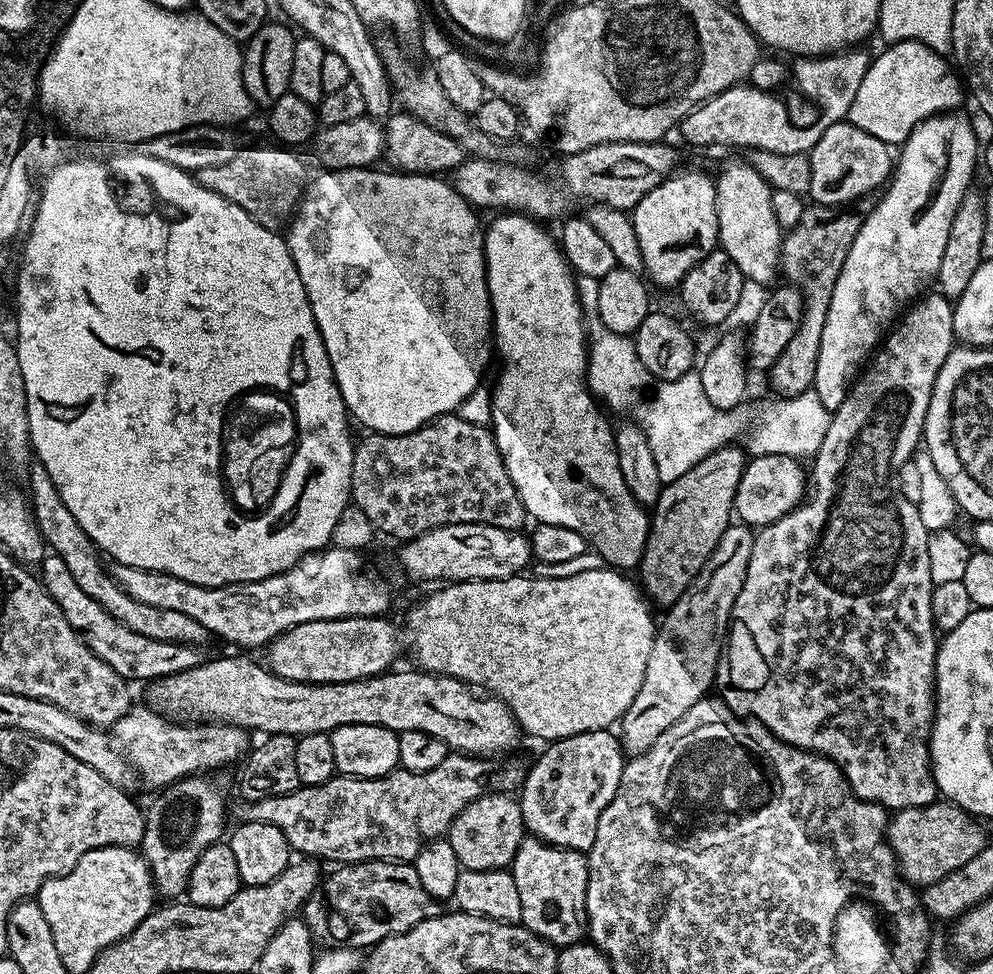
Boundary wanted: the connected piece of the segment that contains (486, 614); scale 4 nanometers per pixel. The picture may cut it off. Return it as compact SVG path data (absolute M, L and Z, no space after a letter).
M605 566L598 570L588 570L586 573L574 574L573 577L562 578L540 578L537 580L536 576L532 574L521 574L518 576L511 576L505 580L457 580L455 582L445 583L437 592L429 594L425 600L420 600L408 612L408 632L412 635L412 644L420 651L419 667L425 672L433 673L437 676L453 676L456 680L463 680L466 684L471 684L477 689L483 690L485 693L491 694L498 700L504 701L504 705L512 711L514 718L520 723L521 729L525 733L528 732L532 736L537 736L543 742L551 742L554 740L561 740L562 738L570 738L574 734L582 734L583 732L593 732L599 728L608 730L617 722L624 719L626 710L630 706L630 702L634 702L634 698L638 694L638 686L642 686L642 677L646 675L646 658L650 658L650 646L654 646L654 638L656 637L656 629L658 627L657 621L652 621L653 609L650 607L649 601L642 595L641 589L635 583L632 584L627 580L625 573L620 570L613 570L611 567Z

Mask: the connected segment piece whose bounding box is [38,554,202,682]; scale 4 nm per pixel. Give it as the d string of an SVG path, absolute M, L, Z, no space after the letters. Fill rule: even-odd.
M55 554L45 555L44 559L40 561L38 579L43 584L44 589L50 594L50 598L54 598L54 602L58 602L66 622L70 622L72 629L83 638L84 644L89 650L98 658L102 658L102 662L109 664L124 680L129 682L135 682L135 680L151 682L158 678L166 678L170 674L178 674L184 670L190 670L202 662L201 649L197 645L171 644L154 638L142 638L142 634L134 634L134 630L122 626L122 622L118 622L118 618L110 618L110 614L106 614L106 610L102 610L102 606L98 606L98 602L94 602L94 598L90 598L79 588L77 583L74 582L74 578L70 575L70 569L66 567L66 562L62 562L62 558L58 558Z

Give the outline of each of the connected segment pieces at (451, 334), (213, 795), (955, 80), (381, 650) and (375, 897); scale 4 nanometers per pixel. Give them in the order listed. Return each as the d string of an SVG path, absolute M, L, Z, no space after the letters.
M371 167L366 168L337 168L335 170L321 171L321 176L311 181L307 185L306 191L300 201L299 209L291 221L290 227L286 232L286 239L288 242L288 249L292 251L294 262L298 266L298 274L302 278L302 282L306 286L306 294L308 301L312 307L312 313L316 319L318 330L322 334L322 342L326 346L326 354L330 358L330 366L334 370L334 378L338 382L338 390L344 399L344 405L348 408L348 415L353 421L356 420L360 424L365 424L368 430L376 434L383 434L386 436L397 436L398 434L406 434L413 432L424 425L432 423L433 420L440 419L441 416L447 416L455 413L459 409L460 404L465 398L474 391L474 389L481 387L482 380L480 375L484 372L484 367L488 364L488 352L490 356L490 333L492 331L492 307L490 306L490 294L488 293L488 275L486 274L486 266L484 265L484 232L482 231L482 224L480 228L480 220L477 209L473 208L471 204L467 204L464 199L456 192L451 183L447 179L441 178L436 174L401 174L395 170L387 170L388 172L372 172Z
M204 774L185 776L168 785L149 808L146 808L144 837L138 845L152 871L152 882L164 898L185 895L196 864L212 844L221 843L224 832L224 796Z
M903 40L883 50L869 63L846 120L880 141L896 146L926 118L959 109L966 94L959 75L946 64L947 59L924 43Z
M343 616L341 620L319 620L318 622L302 622L290 630L286 630L267 645L267 667L284 680L302 682L303 684L341 684L365 680L371 676L380 676L389 671L400 652L400 636L390 621L378 616Z
M364 860L360 864L346 864L337 867L337 872L332 872L323 877L322 883L313 892L311 898L304 903L302 909L302 919L308 924L308 929L312 931L313 937L317 941L325 940L323 943L328 946L347 946L357 950L371 949L373 944L382 942L386 938L390 938L394 934L402 934L406 930L410 930L414 926L418 926L418 922L422 922L426 918L434 915L434 901L430 894L426 894L426 886L422 886L422 878L418 878L418 870L415 863L401 862L398 860Z

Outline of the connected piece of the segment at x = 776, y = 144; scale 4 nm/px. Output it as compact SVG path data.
M755 86L728 88L685 116L678 125L678 132L700 148L712 148L715 144L721 144L724 148L748 148L747 150L770 154L802 156L811 152L818 142L821 129L799 128L792 121L787 106L776 95L775 91Z

